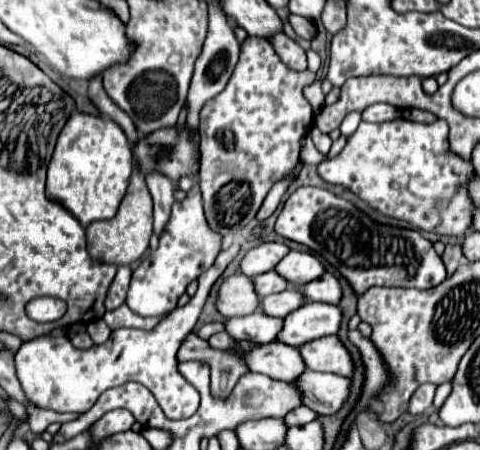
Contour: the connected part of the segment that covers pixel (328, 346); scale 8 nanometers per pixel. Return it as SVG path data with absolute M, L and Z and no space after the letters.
M336 335L308 341L306 345L300 345L298 351L300 351L300 357L302 357L306 369L334 373L334 375L342 375L342 377L350 377L354 371L352 357Z

